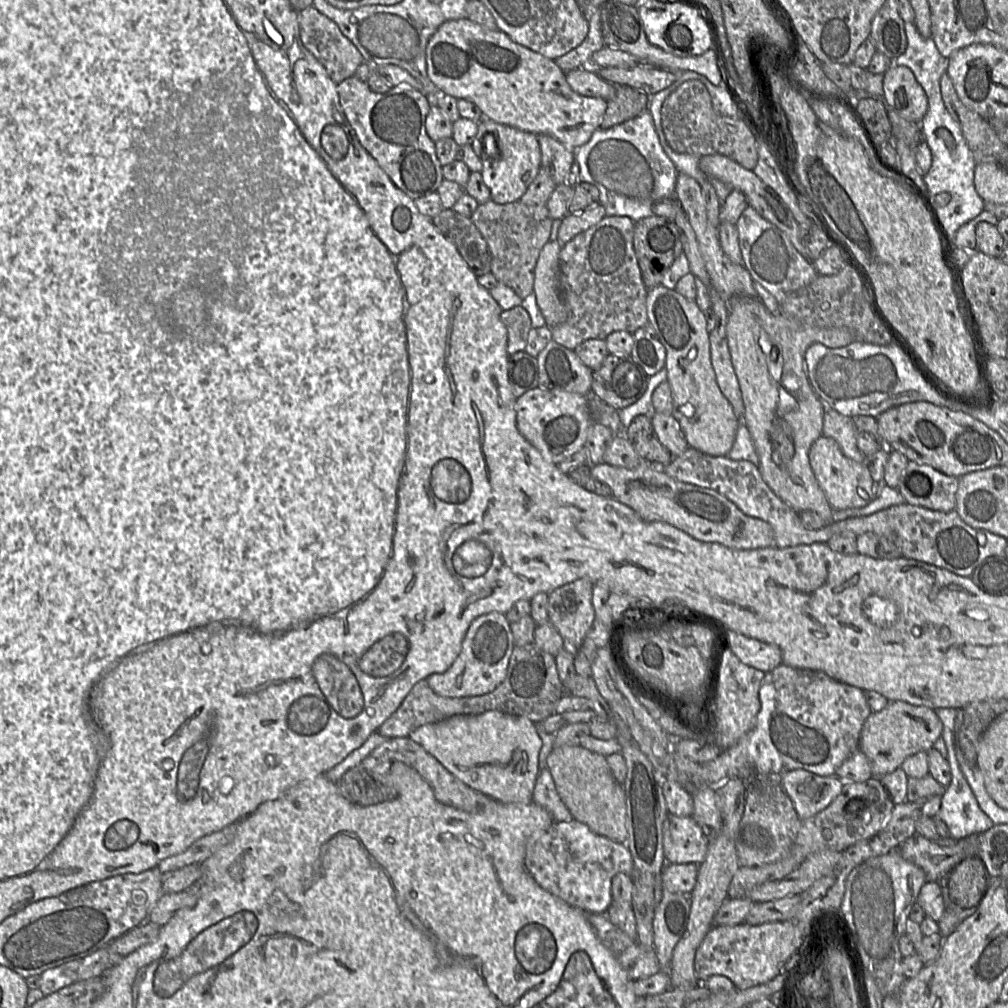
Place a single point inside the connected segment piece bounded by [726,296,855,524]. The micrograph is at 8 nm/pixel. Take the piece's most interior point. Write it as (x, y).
(784, 416)

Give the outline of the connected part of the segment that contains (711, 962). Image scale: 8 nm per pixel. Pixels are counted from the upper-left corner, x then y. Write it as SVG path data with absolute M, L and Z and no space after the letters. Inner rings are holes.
M791 920L750 925L714 925L698 947L694 960L695 974L700 983L713 975L722 975L732 981L739 990L767 983L778 976L793 953L804 943L802 930Z

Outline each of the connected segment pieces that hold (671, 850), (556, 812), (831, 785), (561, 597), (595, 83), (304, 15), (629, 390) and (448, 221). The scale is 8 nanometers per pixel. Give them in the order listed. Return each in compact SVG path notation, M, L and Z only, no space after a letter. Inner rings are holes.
M668 813L663 825L663 849L667 863L700 864L706 857L709 840L692 816L678 817Z
M547 767L543 768L537 776L533 801L546 809L554 822L570 822L574 819L557 793L553 777Z
M804 769L787 771L778 778L801 820L825 809L840 794L844 783L836 775L820 776Z
M577 579L548 593L548 621L557 629L567 647L581 647L594 620L593 582Z
M583 68L566 72L566 80L570 87L582 96L609 100L616 93L616 85L602 79L596 72Z
M312 5L298 12L298 22L302 44L325 67L327 74L336 84L355 75L357 68L364 62L364 59L333 20L320 13Z
M608 354L601 367L593 371L591 394L617 411L637 402L647 389L649 376L630 356Z
M451 208L442 209L432 221L440 233L456 246L477 277L491 272L489 246L471 218Z

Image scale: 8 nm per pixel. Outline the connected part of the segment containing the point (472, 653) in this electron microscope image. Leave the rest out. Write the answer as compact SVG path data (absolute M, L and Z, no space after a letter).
M491 612L479 616L470 624L461 651L451 667L443 673L429 675L426 681L436 694L449 698L490 693L505 679L514 646L511 626L505 614Z

